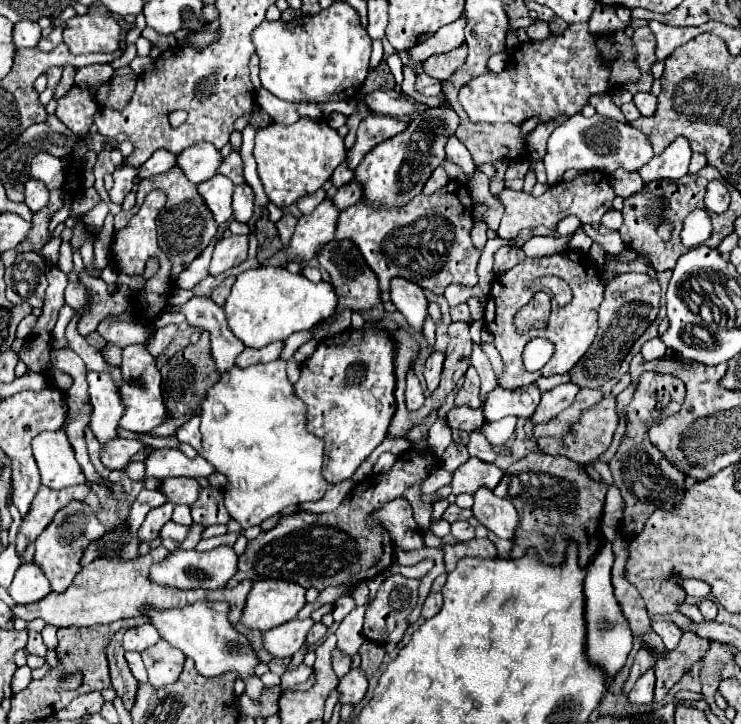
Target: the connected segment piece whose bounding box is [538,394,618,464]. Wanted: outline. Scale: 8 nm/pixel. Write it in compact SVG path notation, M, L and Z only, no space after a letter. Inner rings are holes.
M608 394L600 402L596 402L592 408L584 410L580 414L578 422L574 422L570 426L570 432L566 436L562 436L560 440L552 438L552 436L544 436L538 440L538 446L544 454L564 454L566 458L570 458L578 464L588 464L588 462L594 462L610 446L616 424L618 424L618 414L614 410L614 396Z

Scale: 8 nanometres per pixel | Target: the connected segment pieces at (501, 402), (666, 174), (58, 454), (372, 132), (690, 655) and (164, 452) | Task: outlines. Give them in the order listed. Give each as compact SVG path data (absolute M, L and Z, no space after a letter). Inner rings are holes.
M532 384L530 388L520 388L520 390L504 390L504 388L496 388L494 392L488 394L486 404L484 404L484 416L488 422L492 420L500 420L504 416L522 416L522 418L530 418L538 404L540 404L540 388L536 384Z
M676 138L660 156L652 158L644 168L640 168L638 174L646 184L654 180L678 180L686 176L690 156L692 150L688 148L688 140Z
M64 430L38 434L32 440L32 450L44 486L62 490L86 482Z
M366 116L366 120L358 126L358 140L352 150L348 150L348 166L350 170L360 164L360 160L382 140L388 140L406 130L406 122L390 116Z
M684 632L680 644L676 650L666 652L664 658L660 658L654 666L656 670L656 688L654 688L654 700L660 702L668 690L698 662L706 652L710 650L708 640L696 640L692 632Z
M162 448L152 450L146 464L146 476L154 478L168 478L168 476L190 476L190 478L206 478L214 472L212 464L208 464L202 456L188 458L180 450L174 448Z

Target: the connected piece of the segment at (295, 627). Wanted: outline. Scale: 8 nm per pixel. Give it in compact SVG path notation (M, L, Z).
M294 618L286 624L280 624L268 632L264 632L262 634L264 650L268 654L272 654L274 658L292 658L304 644L306 634L312 628L312 624L314 624L312 618L306 618L306 620Z

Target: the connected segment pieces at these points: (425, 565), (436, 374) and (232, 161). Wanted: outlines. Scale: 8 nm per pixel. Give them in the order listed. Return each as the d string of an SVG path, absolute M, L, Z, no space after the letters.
M431 558L423 559L413 566L404 566L393 563L382 573L382 575L386 578L393 574L402 574L407 578L421 579L433 568L434 564L434 560Z
M432 352L432 356L426 362L426 370L424 370L424 378L426 378L426 386L430 392L434 392L440 384L440 374L442 374L442 362L444 362L444 354L442 352Z
M230 152L230 156L222 160L218 174L228 176L234 184L240 184L240 182L244 180L244 176L242 176L242 158L240 158L240 152Z

